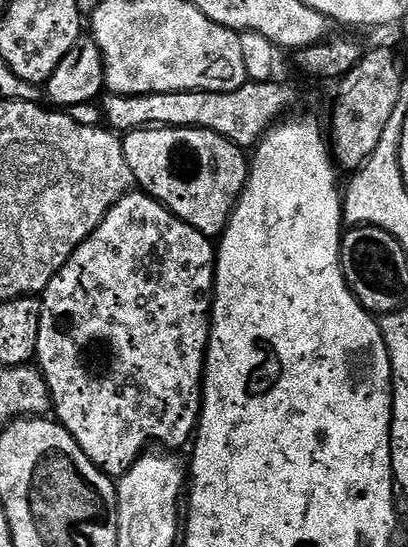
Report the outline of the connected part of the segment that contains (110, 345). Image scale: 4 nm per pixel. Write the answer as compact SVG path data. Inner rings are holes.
M133 191L110 207L100 226L44 288L35 360L48 384L55 420L113 479L123 477L151 441L157 441L157 446L165 450L176 451L179 445L187 446L193 440L202 408L208 336L212 334L216 251L217 246L209 237L175 217L156 198ZM78 353L116 353L116 377L106 377L94 387L94 381L82 377L82 365L76 365Z

